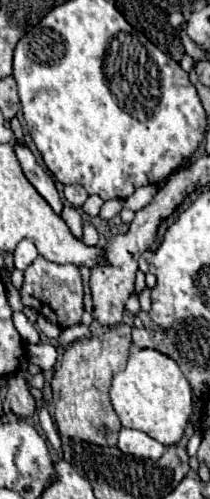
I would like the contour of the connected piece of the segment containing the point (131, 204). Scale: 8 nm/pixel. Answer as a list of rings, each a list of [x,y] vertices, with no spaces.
[[[144,185],[144,187],[138,187],[138,189],[134,191],[134,195],[128,197],[128,199],[124,201],[124,205],[126,205],[130,211],[136,213],[136,211],[144,209],[144,207],[154,199],[156,191],[158,191],[156,185]]]

